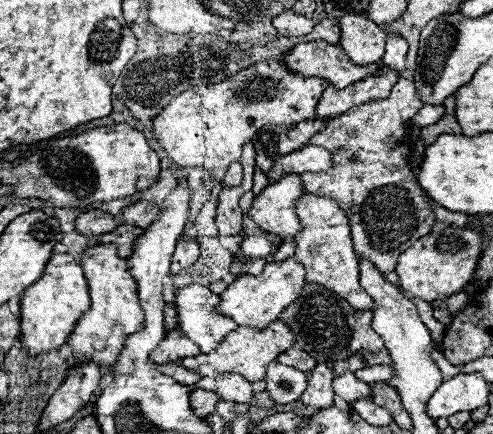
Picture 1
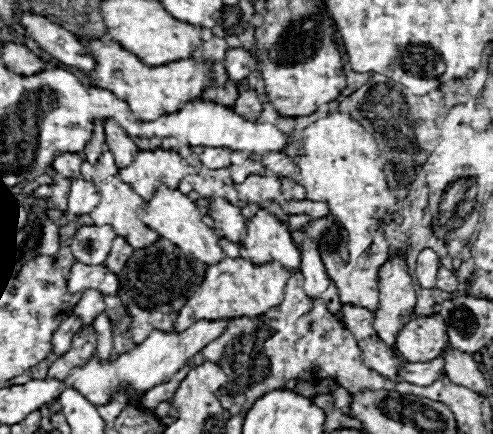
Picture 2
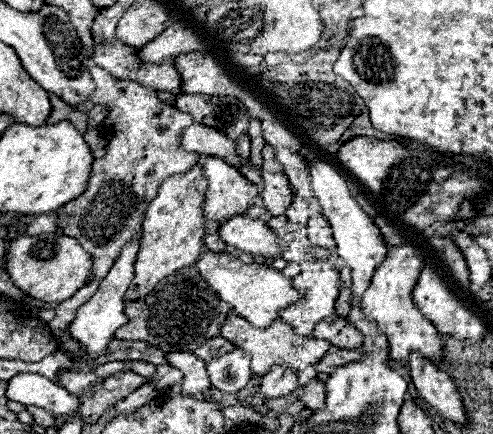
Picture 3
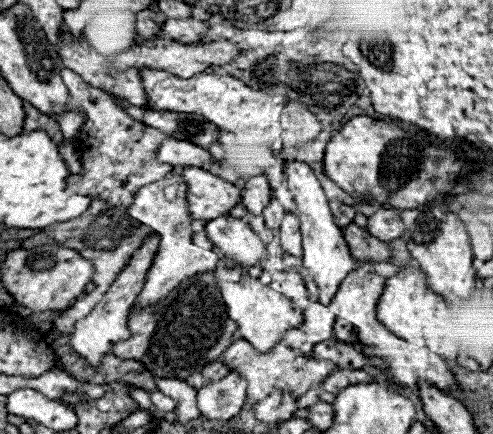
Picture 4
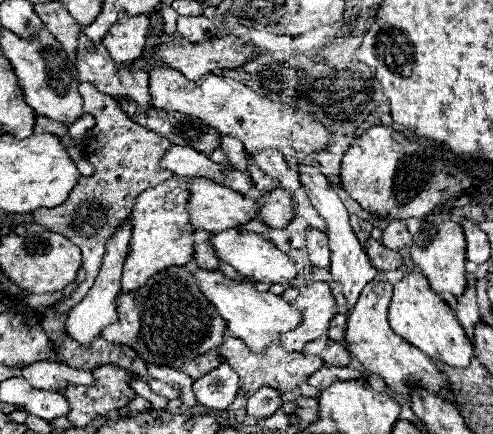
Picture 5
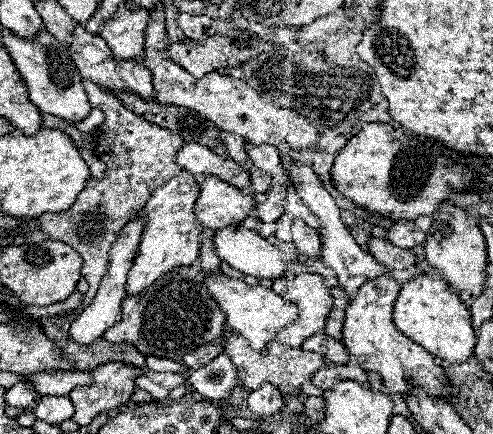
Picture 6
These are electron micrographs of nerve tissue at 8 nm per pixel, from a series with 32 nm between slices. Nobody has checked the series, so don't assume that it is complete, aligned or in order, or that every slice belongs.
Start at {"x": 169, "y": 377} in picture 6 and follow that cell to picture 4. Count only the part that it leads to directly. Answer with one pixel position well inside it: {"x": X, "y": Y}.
{"x": 162, "y": 403}

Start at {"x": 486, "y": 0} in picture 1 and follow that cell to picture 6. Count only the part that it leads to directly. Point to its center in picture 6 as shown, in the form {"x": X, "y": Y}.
{"x": 16, "y": 12}

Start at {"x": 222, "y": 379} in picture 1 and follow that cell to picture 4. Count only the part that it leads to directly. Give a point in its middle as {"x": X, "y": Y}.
{"x": 280, "y": 407}

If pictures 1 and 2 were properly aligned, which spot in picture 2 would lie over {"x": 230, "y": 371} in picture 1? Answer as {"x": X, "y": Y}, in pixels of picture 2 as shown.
{"x": 101, "y": 193}

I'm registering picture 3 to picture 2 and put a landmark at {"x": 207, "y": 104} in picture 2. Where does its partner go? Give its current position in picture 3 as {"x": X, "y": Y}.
{"x": 378, "y": 240}

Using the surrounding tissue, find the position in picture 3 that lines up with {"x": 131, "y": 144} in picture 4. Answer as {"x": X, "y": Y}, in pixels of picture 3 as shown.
{"x": 160, "y": 129}

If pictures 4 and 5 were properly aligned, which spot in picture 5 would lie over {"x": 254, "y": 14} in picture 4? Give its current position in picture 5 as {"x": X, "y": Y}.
{"x": 260, "y": 15}

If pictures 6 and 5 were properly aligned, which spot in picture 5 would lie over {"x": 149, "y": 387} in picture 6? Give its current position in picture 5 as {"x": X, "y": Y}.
{"x": 150, "y": 394}

